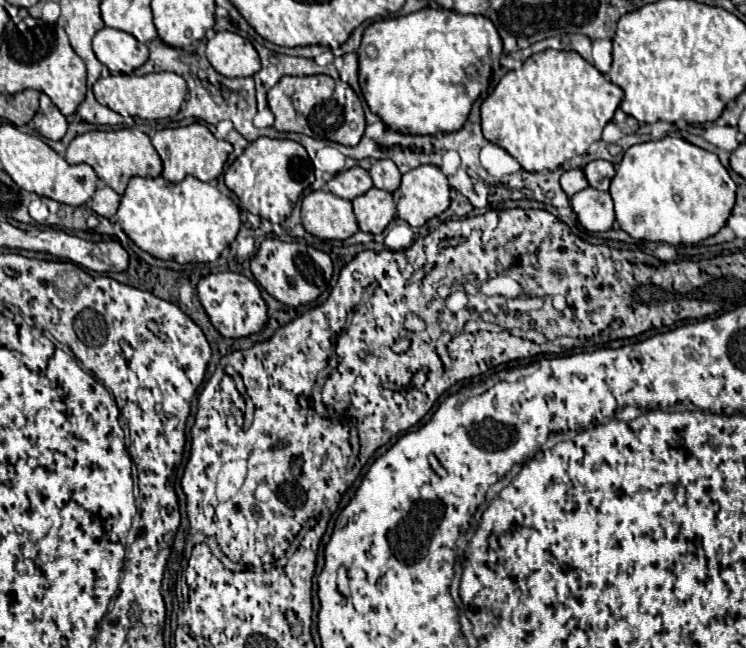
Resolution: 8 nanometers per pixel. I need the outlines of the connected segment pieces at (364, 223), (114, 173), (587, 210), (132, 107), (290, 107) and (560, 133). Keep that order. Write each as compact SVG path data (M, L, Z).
M372 187L364 195L358 195L354 201L354 213L358 219L358 227L364 233L378 235L384 231L384 227L392 221L394 217L394 199L392 193L380 191Z
M120 127L110 131L88 131L74 137L66 149L66 161L70 165L76 165L76 163L90 165L100 177L100 181L110 189L114 189L118 195L124 193L128 181L134 175L158 177L162 173L162 161L150 143L150 137L140 129L132 129L132 127Z
M586 187L584 191L578 191L570 203L578 215L578 221L588 231L608 231L616 223L614 201L608 191Z
M103 65L101 75L93 85L92 91L96 101L114 109L121 115L132 115L142 119L166 119L174 117L180 111L180 105L186 97L186 81L176 73L150 73L144 77L136 77L134 73L113 75Z
M328 75L310 77L282 77L268 91L268 107L276 117L274 129L296 131L314 139L328 139L340 145L358 145L364 135L364 109L352 87Z
M546 49L524 61L518 71L508 71L496 89L484 99L482 113L482 133L488 141L496 143L508 151L526 171L554 171L564 161L574 155L584 155L588 147L600 141L604 125L614 117L624 91L608 81L596 67L582 59L576 51L554 51Z

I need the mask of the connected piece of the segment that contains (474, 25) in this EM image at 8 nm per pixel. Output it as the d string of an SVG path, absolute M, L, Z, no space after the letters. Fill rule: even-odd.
M426 7L426 9L420 9L416 13L410 13L406 17L392 17L392 19L380 19L380 21L374 21L372 25L366 27L364 31L364 37L362 37L362 45L358 49L358 59L360 59L360 89L364 93L364 99L368 103L368 107L372 109L372 113L376 113L390 129L394 131L400 131L400 133L408 133L408 135L436 135L436 133L450 133L450 131L458 131L470 109L472 109L472 103L476 101L476 97L482 93L482 87L486 89L488 85L488 79L492 75L492 67L500 67L500 55L502 55L502 39L494 27L494 23L484 17L484 15L460 15L456 11L448 11L448 9L432 9L432 7ZM366 45L374 45L378 55L374 59L370 59L366 55Z

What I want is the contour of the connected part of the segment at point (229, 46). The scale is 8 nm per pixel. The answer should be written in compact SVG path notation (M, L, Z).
M230 31L214 33L208 39L206 57L224 77L248 77L260 69L260 59L252 43Z

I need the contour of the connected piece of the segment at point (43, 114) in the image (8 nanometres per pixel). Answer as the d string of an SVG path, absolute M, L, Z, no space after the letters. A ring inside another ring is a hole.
M41 93L40 96L40 109L34 115L34 125L42 137L52 139L52 141L60 141L68 129L66 117L60 113L60 109L44 93Z

